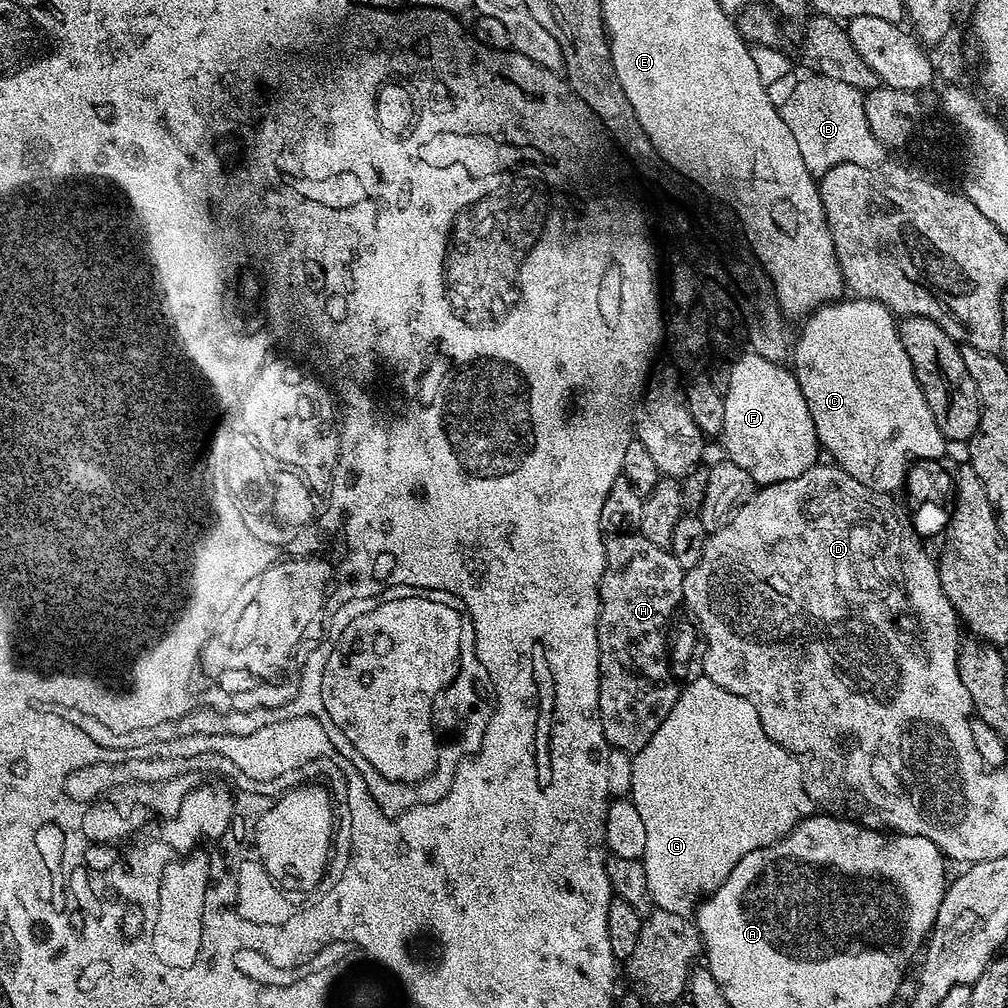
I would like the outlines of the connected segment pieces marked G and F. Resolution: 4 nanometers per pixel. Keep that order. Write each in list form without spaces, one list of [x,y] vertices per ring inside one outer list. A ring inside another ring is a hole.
[[[703,675],[699,676],[697,680],[687,681],[681,687],[680,696],[674,702],[674,710],[670,710],[666,722],[662,722],[662,726],[658,726],[658,730],[654,730],[654,738],[650,738],[650,742],[646,742],[646,746],[642,746],[642,750],[638,750],[631,757],[632,794],[630,794],[630,801],[637,808],[639,817],[642,818],[643,825],[646,826],[646,850],[643,861],[646,882],[650,882],[652,903],[656,908],[667,912],[687,913],[693,907],[692,899],[695,896],[703,897],[705,894],[715,892],[718,886],[722,886],[722,882],[726,882],[726,878],[730,878],[730,870],[734,870],[734,866],[738,866],[738,862],[742,862],[742,858],[746,854],[778,842],[799,820],[813,815],[814,805],[806,794],[804,770],[800,767],[800,761],[789,754],[785,748],[780,748],[774,741],[767,738],[760,738],[760,741],[748,740],[744,744],[744,732],[762,733],[762,722],[758,718],[754,706],[744,696],[730,694],[730,690],[710,682],[710,678]]]
[[[747,351],[731,365],[730,385],[724,397],[725,417],[720,435],[727,459],[741,466],[758,486],[786,482],[815,467],[820,455],[817,431],[795,373]]]

